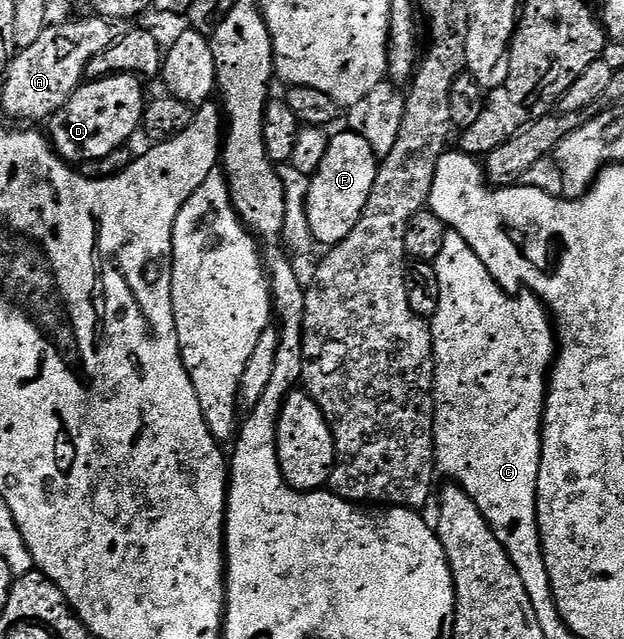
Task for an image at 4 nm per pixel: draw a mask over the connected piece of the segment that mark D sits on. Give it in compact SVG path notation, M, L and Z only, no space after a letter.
M125 74L81 83L64 107L51 117L50 143L56 155L69 165L79 166L86 160L106 158L106 154L123 149L144 119L146 95L139 83L135 75Z

